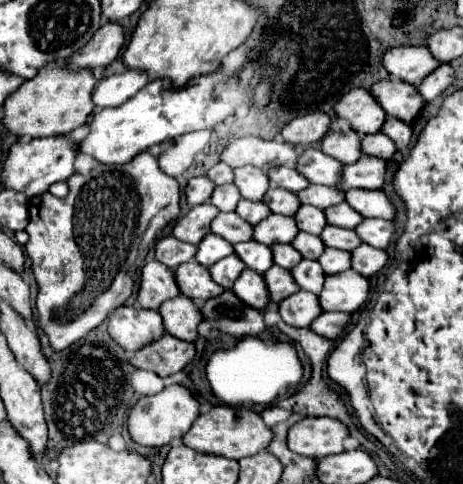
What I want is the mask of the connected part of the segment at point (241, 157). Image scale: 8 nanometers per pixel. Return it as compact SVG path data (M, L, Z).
M248 136L248 138L240 138L228 144L222 150L220 160L228 164L230 168L250 164L268 172L270 168L276 168L276 166L294 166L298 160L298 154L292 144L286 144L280 140L268 142L256 136Z

